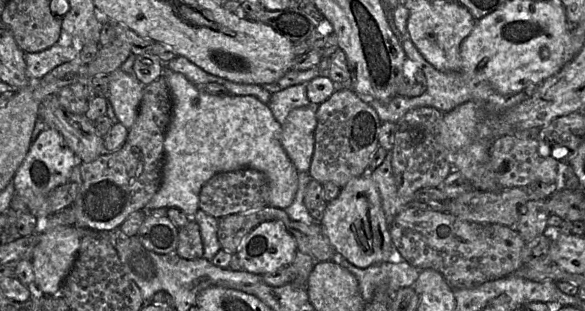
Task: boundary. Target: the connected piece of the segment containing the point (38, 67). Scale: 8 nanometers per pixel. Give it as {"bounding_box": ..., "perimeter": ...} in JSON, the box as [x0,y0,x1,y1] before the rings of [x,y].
{"bounding_box":[25,36,80,80],"perimeter":[[[64,36],[55,45],[35,53],[25,53],[27,75],[30,80],[39,80],[57,66],[78,59],[80,48],[75,38]]]}

